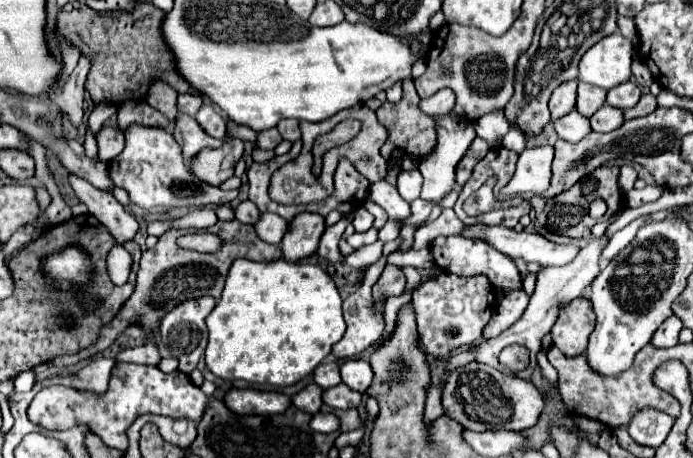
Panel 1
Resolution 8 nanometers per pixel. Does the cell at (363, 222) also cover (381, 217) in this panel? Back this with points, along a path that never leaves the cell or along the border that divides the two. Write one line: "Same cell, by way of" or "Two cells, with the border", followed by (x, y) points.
Two cells, with the border (363, 205), (364, 208), (367, 211), (369, 211), (369, 213), (371, 213), (371, 215), (374, 217), (374, 226)

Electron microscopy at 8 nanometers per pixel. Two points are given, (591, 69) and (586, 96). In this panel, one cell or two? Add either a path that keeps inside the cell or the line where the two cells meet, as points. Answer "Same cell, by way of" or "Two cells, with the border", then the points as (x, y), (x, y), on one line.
Two cells, with the border (578, 82), (590, 83), (591, 85), (599, 86), (600, 88), (606, 89), (607, 91)

